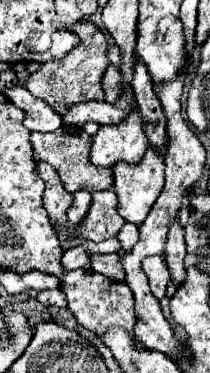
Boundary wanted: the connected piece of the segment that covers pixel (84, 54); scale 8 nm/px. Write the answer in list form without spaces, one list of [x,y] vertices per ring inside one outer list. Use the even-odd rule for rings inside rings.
[[[79,22],[73,26],[73,32],[81,36],[81,42],[65,54],[65,58],[59,58],[57,62],[43,62],[41,68],[27,78],[27,90],[45,100],[57,114],[65,114],[69,106],[79,104],[79,102],[89,102],[89,100],[103,100],[103,88],[101,88],[101,78],[105,68],[109,66],[107,60],[107,40],[105,34],[91,22]]]

